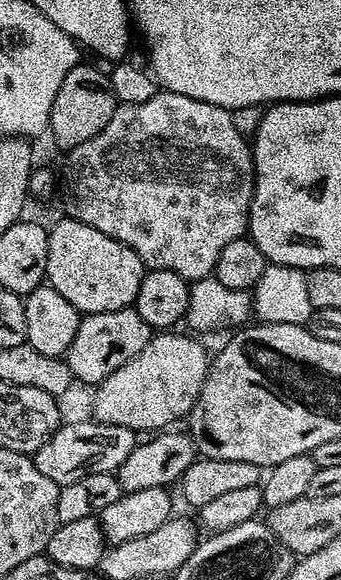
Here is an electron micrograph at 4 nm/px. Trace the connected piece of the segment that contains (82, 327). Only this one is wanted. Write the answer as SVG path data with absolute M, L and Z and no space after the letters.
M133 306L104 313L83 314L78 320L76 337L72 337L72 345L64 358L79 384L97 385L116 373L120 365L128 365L128 361L132 361L132 357L136 357L136 353L140 353L140 349L148 345L151 334L152 329Z

